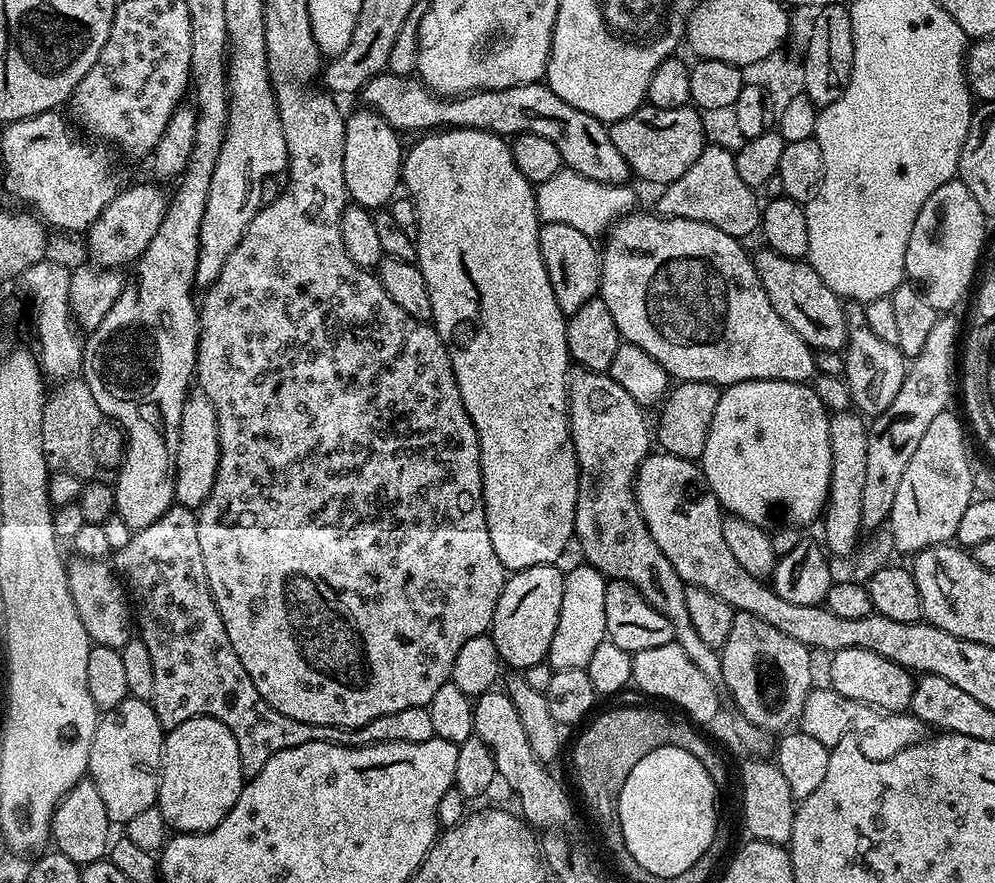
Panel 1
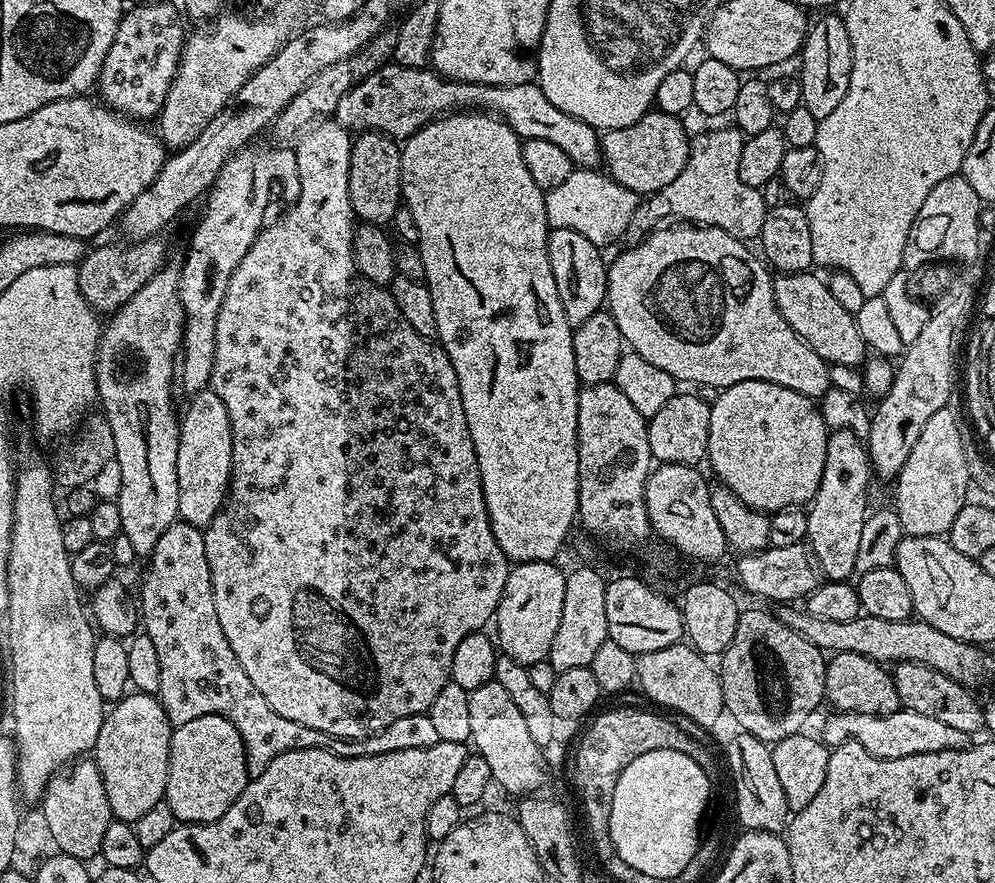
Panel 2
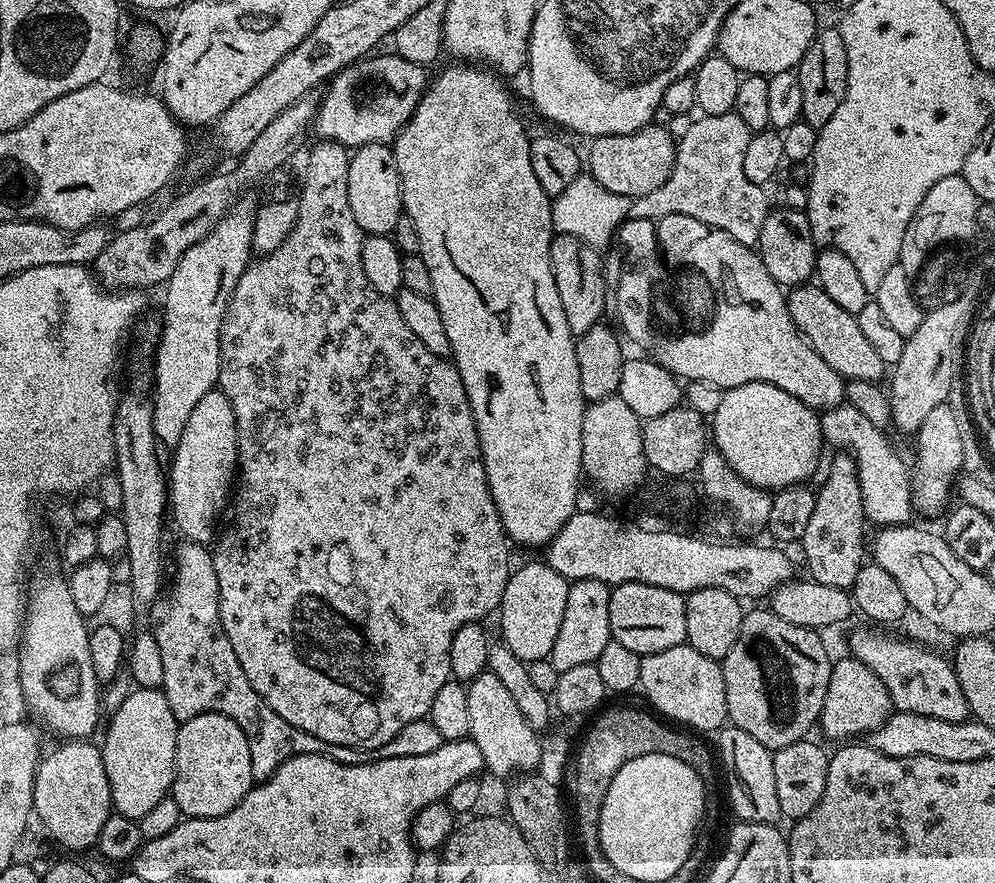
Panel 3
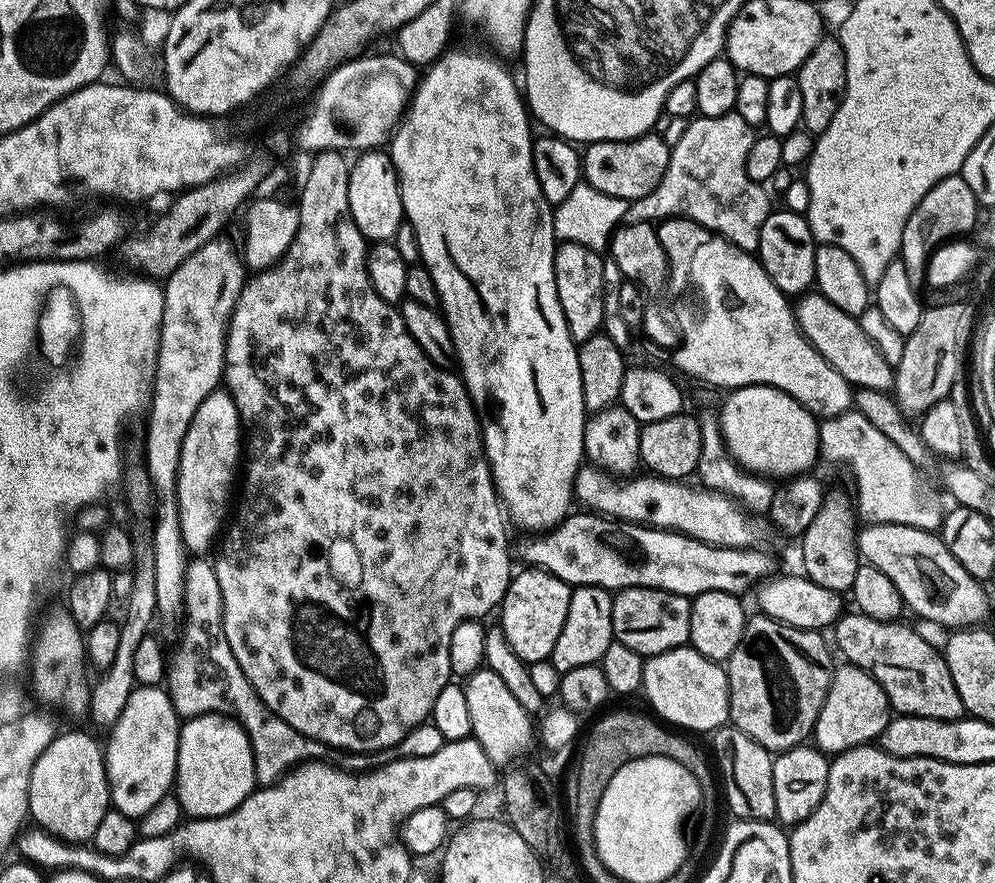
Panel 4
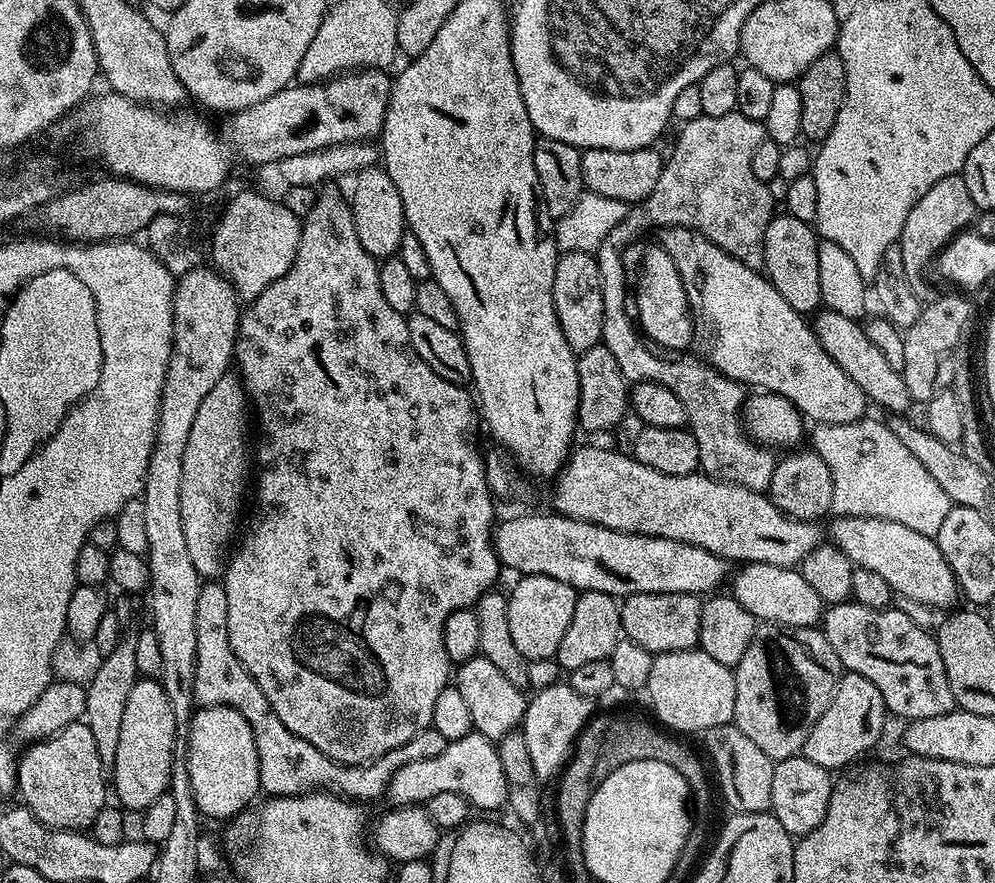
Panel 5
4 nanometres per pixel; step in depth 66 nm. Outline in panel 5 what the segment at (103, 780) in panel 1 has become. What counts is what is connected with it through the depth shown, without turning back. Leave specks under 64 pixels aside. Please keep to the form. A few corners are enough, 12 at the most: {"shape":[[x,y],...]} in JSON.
{"shape":[[137,680],[114,750],[114,796],[142,810],[167,792],[170,698]]}

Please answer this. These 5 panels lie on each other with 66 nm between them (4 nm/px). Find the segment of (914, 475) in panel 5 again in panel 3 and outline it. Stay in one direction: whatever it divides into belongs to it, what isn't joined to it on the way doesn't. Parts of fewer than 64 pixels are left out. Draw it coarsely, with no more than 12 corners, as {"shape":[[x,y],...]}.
{"shape":[[845,402],[820,435],[855,458],[864,515],[914,516],[910,468],[881,428]]}

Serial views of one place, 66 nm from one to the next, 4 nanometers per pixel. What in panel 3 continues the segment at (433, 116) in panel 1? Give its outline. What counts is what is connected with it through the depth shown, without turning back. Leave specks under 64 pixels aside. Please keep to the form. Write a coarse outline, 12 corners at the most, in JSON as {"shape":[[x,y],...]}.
{"shape":[[395,54],[349,64],[323,89],[321,141],[388,144],[430,84]]}

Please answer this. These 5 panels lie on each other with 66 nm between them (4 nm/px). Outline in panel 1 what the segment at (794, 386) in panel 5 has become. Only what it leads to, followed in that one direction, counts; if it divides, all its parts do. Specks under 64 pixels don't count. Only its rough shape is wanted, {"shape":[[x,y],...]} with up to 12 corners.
{"shape":[[633,211],[599,299],[681,380],[802,384],[816,358],[756,261]]}

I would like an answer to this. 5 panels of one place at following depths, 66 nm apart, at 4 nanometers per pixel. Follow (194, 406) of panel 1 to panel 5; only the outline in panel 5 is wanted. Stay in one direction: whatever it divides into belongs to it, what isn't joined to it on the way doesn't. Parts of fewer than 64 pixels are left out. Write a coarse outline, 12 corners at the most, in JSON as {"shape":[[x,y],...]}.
{"shape":[[218,378],[182,457],[182,530],[221,575],[250,484],[243,379]]}

